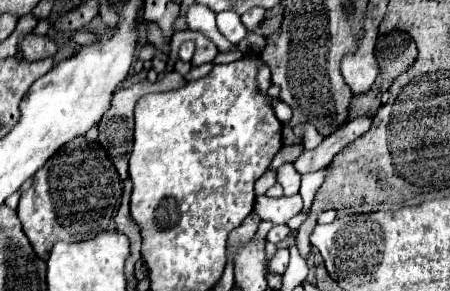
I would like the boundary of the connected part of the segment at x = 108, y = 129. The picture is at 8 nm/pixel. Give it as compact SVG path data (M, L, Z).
M170 72L162 78L158 78L158 82L150 84L148 80L144 82L138 82L138 84L132 84L128 88L120 88L116 90L116 94L112 96L112 104L108 108L108 112L100 118L98 122L98 138L96 142L102 144L106 142L106 152L110 156L110 160L114 162L120 178L126 178L128 176L128 154L132 150L132 132L134 132L134 104L140 96L148 94L148 92L166 92L166 90L176 90L176 88L182 88L186 84L186 80L178 74L178 72Z

